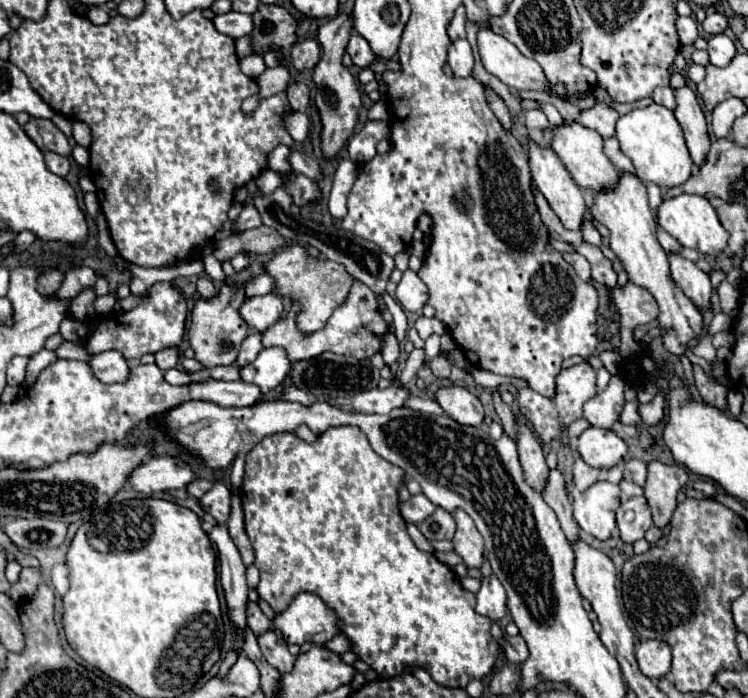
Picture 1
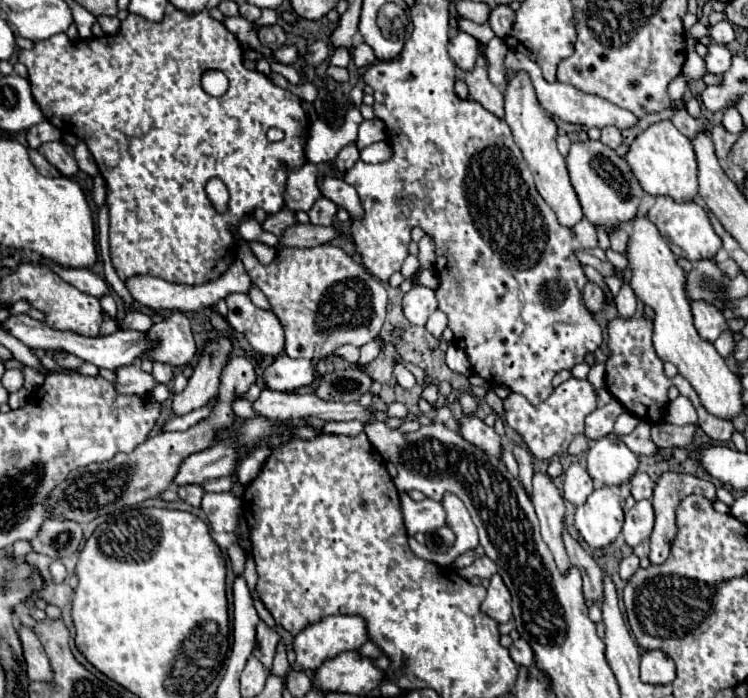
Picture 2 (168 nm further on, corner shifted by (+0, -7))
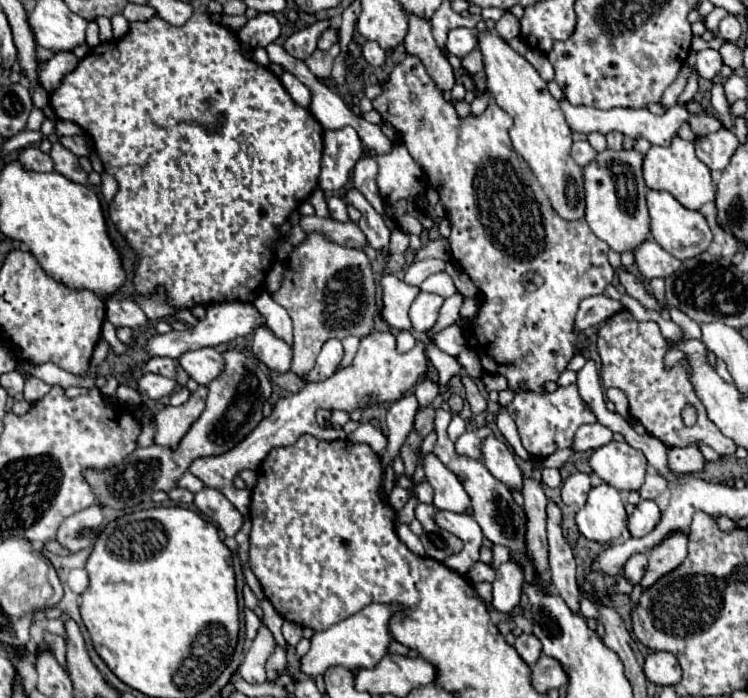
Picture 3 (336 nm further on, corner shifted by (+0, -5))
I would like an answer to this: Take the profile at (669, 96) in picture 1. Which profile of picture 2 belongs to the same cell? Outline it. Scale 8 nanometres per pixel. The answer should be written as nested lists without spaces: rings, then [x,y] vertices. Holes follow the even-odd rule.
[[[677,102],[675,104],[675,112],[673,112],[673,116],[671,116],[671,122],[675,124],[675,128],[679,130],[679,132],[683,132],[687,138],[693,138],[701,128],[705,128],[705,130],[711,130],[711,126],[709,126],[709,122],[705,120],[705,118],[691,118],[689,114],[687,114],[687,110],[685,110],[685,104],[681,104],[681,102]]]

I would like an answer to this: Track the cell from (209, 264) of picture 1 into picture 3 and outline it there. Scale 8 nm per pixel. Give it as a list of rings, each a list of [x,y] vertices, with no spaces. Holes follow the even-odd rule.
[[[257,328],[251,336],[251,352],[273,372],[287,372],[291,368],[291,346],[275,338],[269,328]]]

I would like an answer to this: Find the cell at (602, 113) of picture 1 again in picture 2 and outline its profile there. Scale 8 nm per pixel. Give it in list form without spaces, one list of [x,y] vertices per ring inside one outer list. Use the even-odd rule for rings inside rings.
[[[611,126],[601,128],[601,142],[607,144],[609,148],[617,148],[617,146],[621,146],[621,144],[623,144],[623,138],[621,138],[619,128],[611,128]]]

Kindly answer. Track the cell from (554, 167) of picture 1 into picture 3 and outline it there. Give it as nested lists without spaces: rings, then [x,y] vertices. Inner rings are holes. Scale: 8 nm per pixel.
[[[481,30],[477,32],[477,48],[483,54],[485,78],[489,94],[511,118],[513,126],[509,130],[513,148],[531,166],[543,192],[551,200],[555,212],[565,220],[579,220],[585,214],[583,202],[583,168],[571,158],[571,128],[567,126],[559,102],[549,94],[547,82],[537,74],[537,70],[517,54],[499,34]]]

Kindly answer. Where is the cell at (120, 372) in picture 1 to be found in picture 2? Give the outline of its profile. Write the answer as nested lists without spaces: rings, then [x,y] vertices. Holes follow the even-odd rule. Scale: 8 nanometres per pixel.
[[[129,364],[115,370],[115,390],[119,394],[147,394],[155,388],[155,378],[147,372],[143,372],[137,364]]]

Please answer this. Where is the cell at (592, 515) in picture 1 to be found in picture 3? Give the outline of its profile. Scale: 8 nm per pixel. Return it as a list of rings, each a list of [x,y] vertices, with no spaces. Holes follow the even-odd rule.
[[[609,484],[591,488],[587,504],[577,512],[575,522],[587,540],[601,544],[617,540],[627,526],[627,514],[619,490]]]

